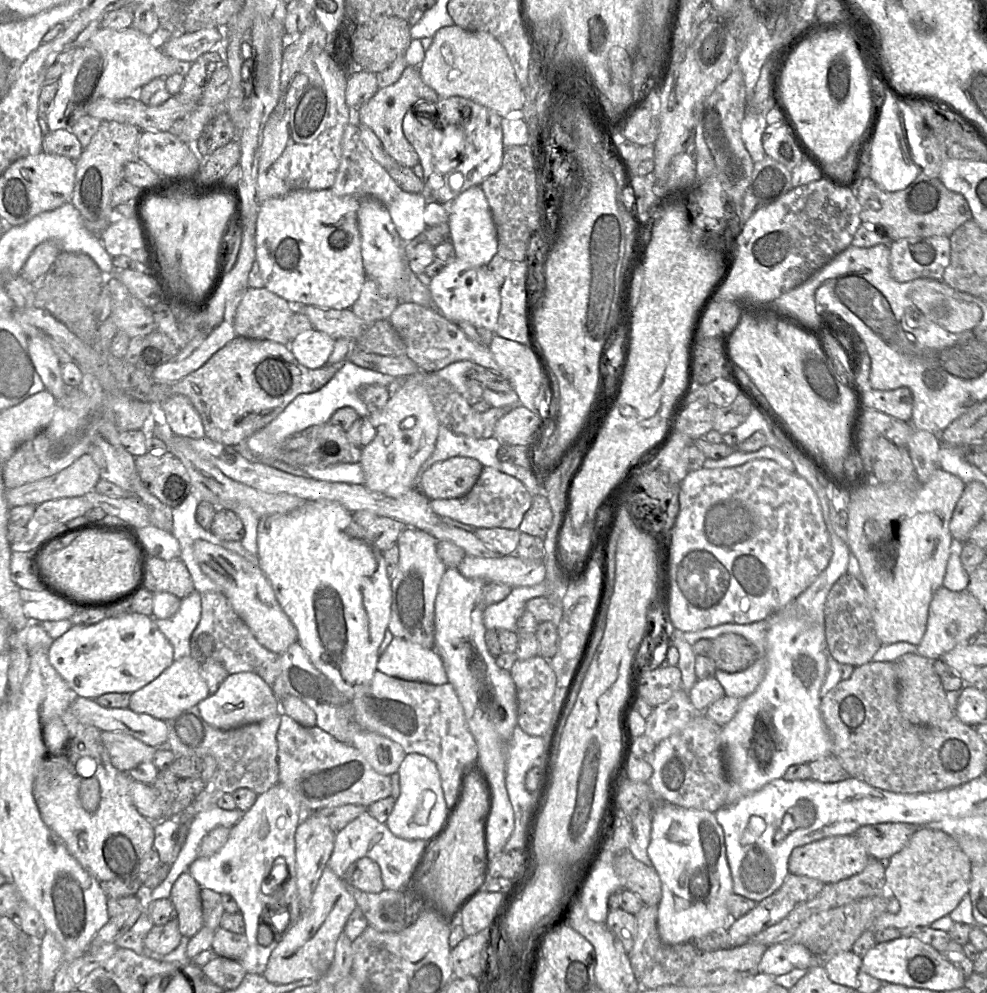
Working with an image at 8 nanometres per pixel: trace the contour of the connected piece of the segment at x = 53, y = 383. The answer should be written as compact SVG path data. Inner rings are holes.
M28 336L28 350L45 388L60 402L70 387L62 379L61 361L55 351L48 342L35 336Z

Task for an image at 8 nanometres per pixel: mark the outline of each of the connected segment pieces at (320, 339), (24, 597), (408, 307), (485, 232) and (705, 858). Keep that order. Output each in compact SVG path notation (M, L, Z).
M312 329L290 341L288 346L300 364L318 369L327 364L335 342L327 334Z
M40 587L38 590L19 588L19 594L30 622L70 620L75 612L72 606Z
M416 301L402 302L391 312L388 322L403 340L409 359L423 371L432 372L443 379L443 375L439 375L436 371L457 361L470 361L501 373L489 347L475 343L458 327L457 323L446 319L432 306Z
M473 186L461 193L450 204L443 204L449 214L450 241L456 256L472 265L486 266L498 252L497 229L494 217L481 186Z
M662 804L652 813L648 856L658 873L663 895L658 905L657 926L664 944L691 942L714 931L728 930L732 918L727 899L733 894L733 883L726 856L724 832L715 815L706 810Z

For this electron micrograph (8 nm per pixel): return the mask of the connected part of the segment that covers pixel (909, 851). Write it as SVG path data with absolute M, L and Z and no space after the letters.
M935 829L917 830L905 847L889 858L885 868L885 880L889 896L894 896L900 904L900 912L896 915L888 912L880 915L871 930L888 927L897 929L909 926L931 926L936 920L949 916L959 905L962 899L968 895L971 882L971 861L960 849L955 838Z

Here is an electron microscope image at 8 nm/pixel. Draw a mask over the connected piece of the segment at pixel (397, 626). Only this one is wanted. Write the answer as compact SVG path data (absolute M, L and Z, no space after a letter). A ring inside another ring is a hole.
M405 527L397 547L399 562L396 575L391 579L392 604L388 631L422 647L435 649L435 601L441 579L446 571L436 550L436 539L429 533Z

